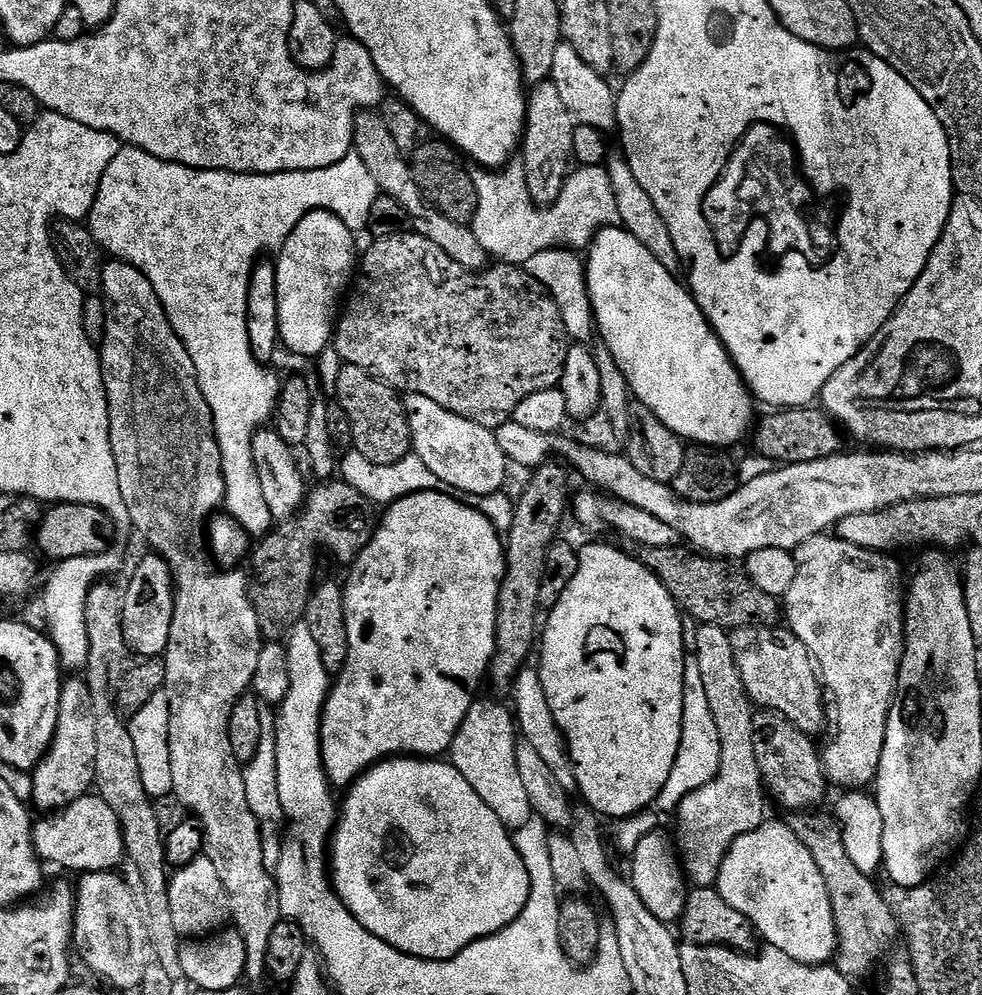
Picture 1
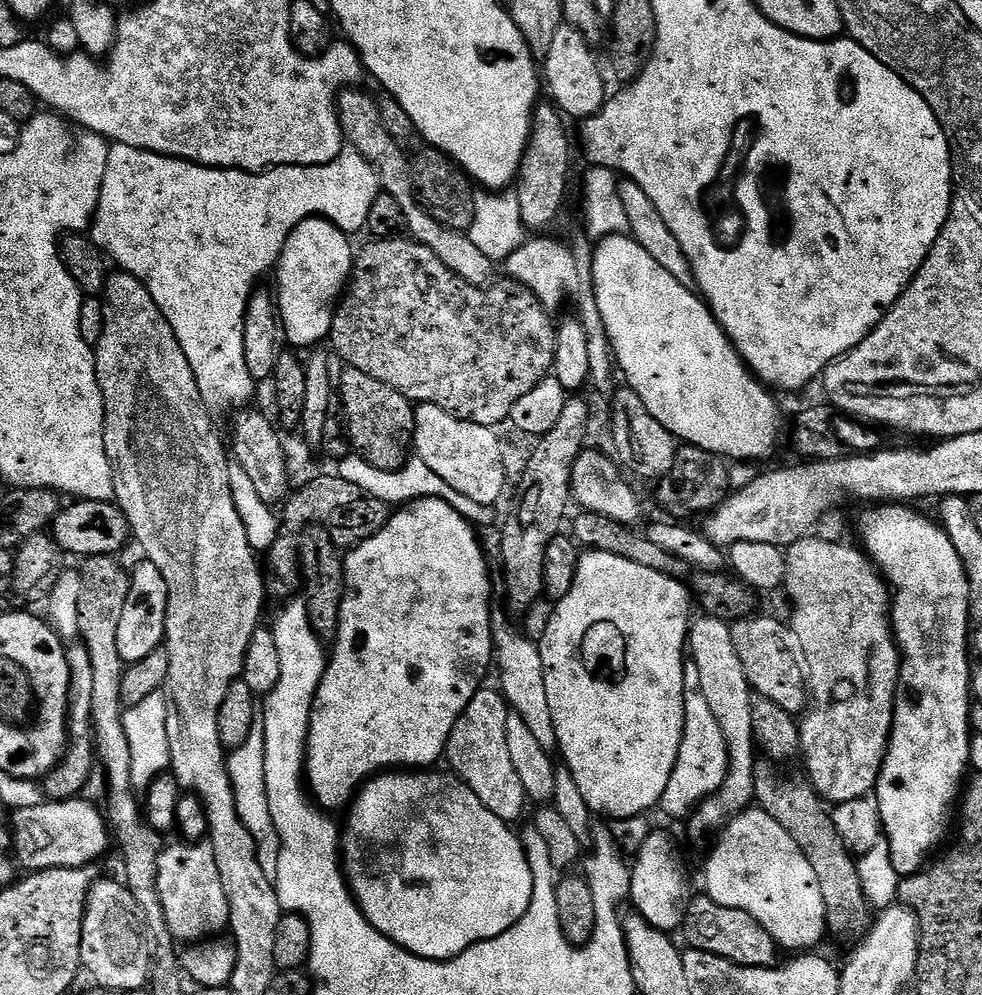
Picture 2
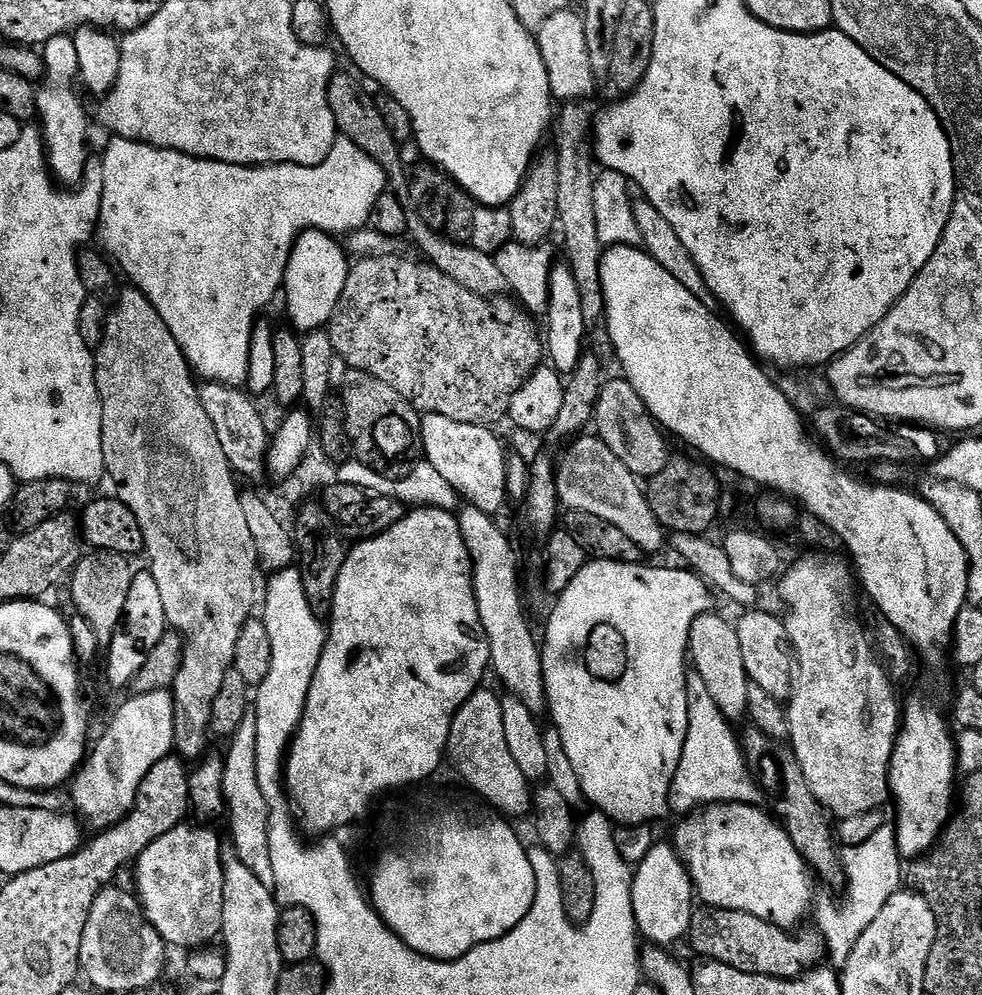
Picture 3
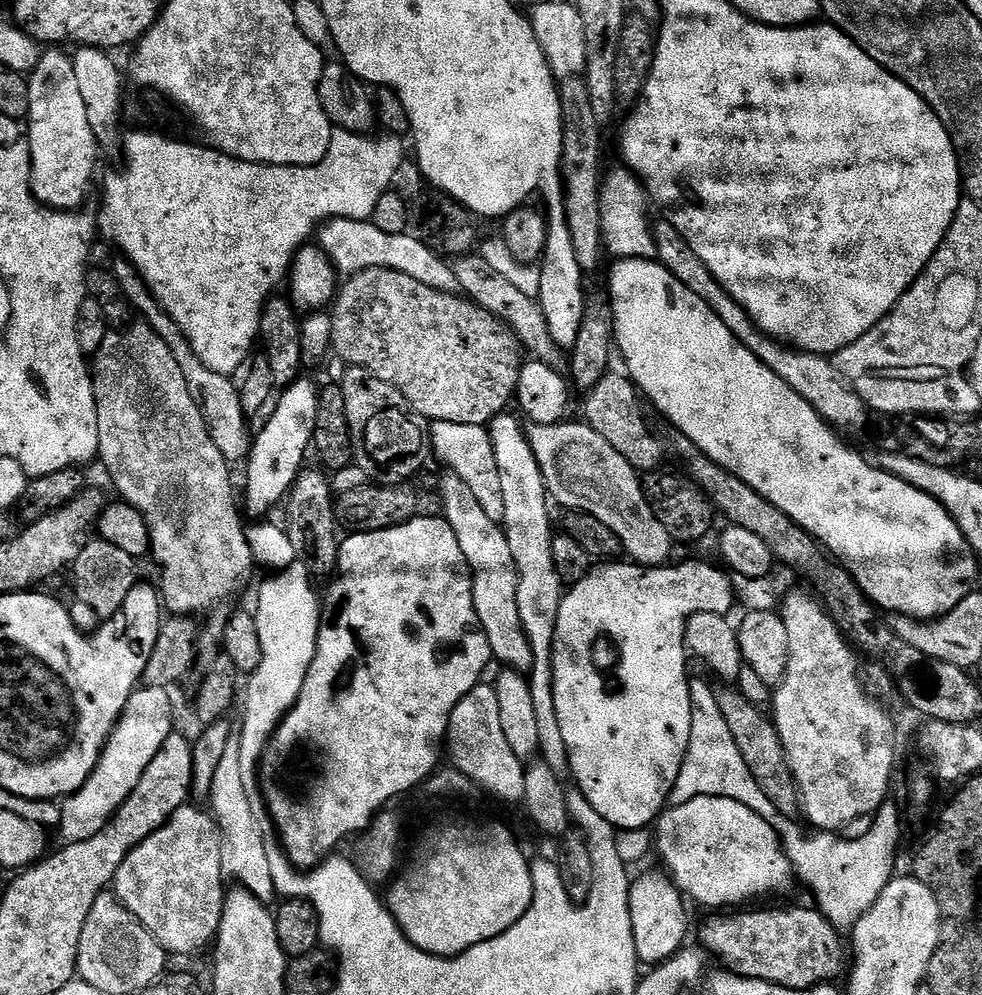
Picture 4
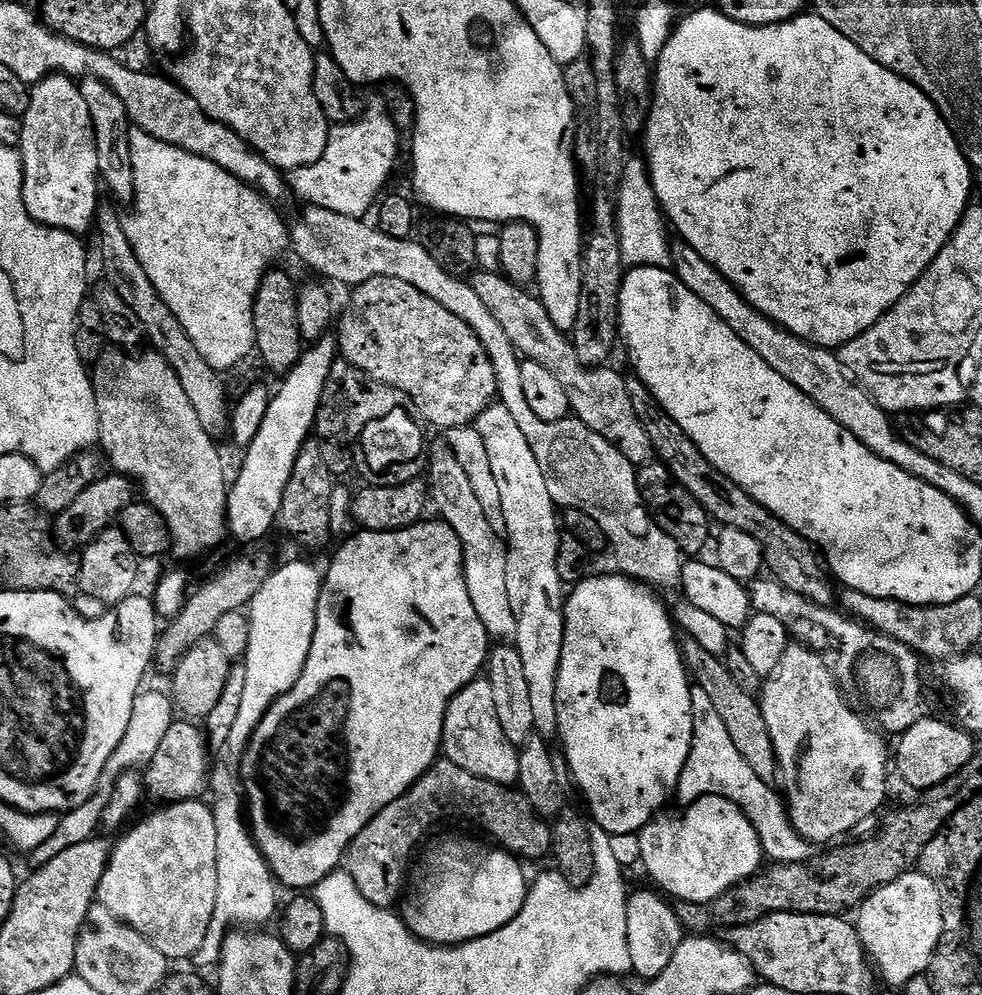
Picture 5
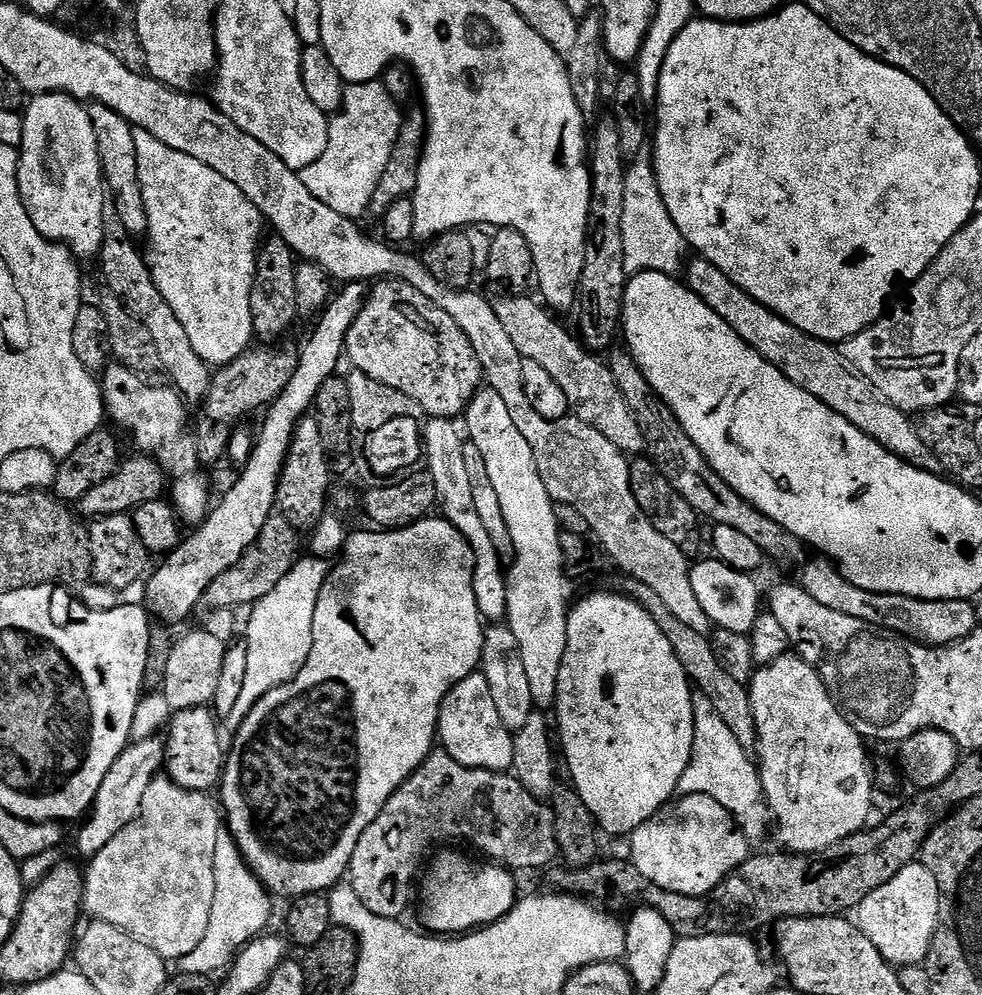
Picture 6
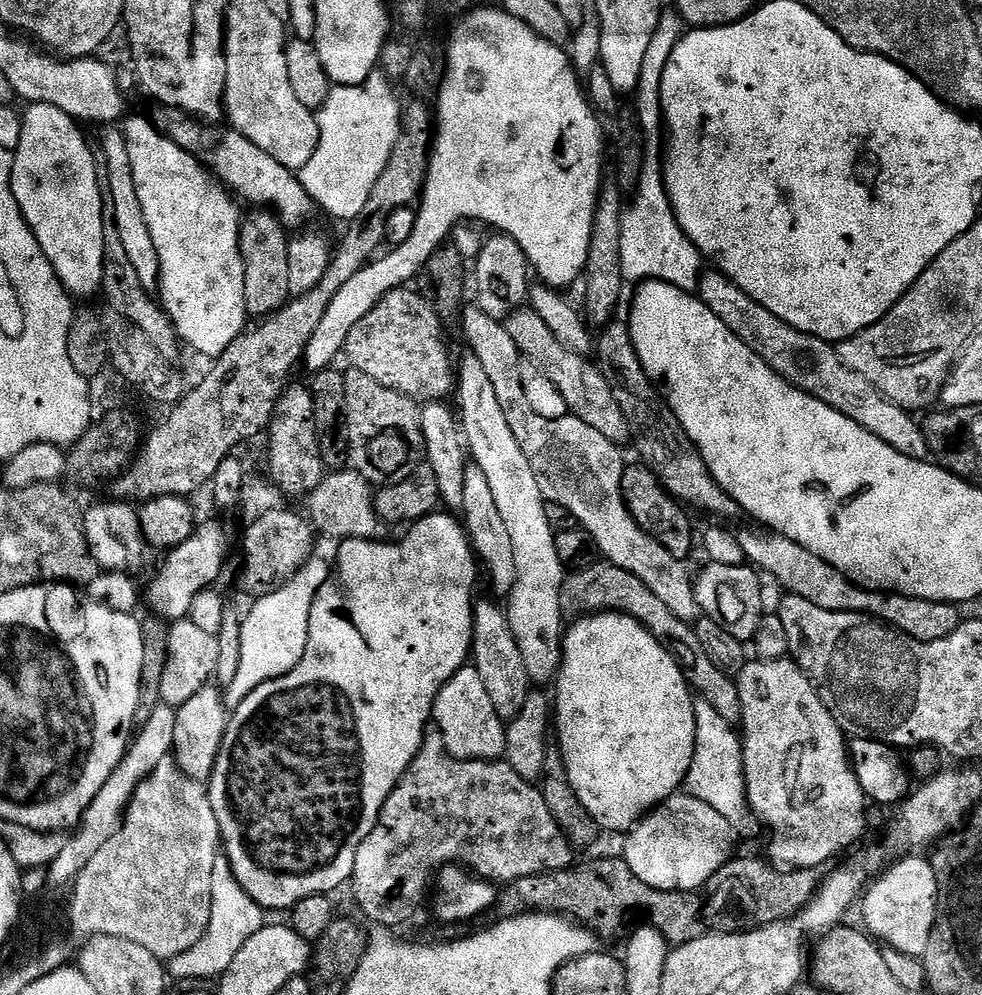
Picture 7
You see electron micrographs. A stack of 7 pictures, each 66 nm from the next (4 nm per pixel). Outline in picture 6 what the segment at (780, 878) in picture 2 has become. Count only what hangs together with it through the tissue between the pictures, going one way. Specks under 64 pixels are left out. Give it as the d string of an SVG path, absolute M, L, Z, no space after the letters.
M706 794L680 796L675 802L665 804L645 824L638 826L638 830L631 832L630 841L633 848L630 863L636 867L638 874L642 874L662 890L687 896L708 895L727 876L743 868L745 862L750 859L748 839L744 837L732 815L726 810L726 806L714 802L714 798L706 798Z

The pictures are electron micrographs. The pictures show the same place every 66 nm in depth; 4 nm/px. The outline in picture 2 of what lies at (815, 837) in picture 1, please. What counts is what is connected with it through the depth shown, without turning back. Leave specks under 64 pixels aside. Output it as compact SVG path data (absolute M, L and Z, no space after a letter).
M767 758L757 759L754 766L756 783L755 803L759 811L770 814L798 842L798 850L806 854L806 862L814 869L814 878L818 878L818 890L822 890L822 902L828 911L827 927L840 936L860 938L868 932L874 916L866 894L862 890L860 865L851 852L846 850L838 826L834 826L829 805L807 779L795 780L783 772L781 765Z

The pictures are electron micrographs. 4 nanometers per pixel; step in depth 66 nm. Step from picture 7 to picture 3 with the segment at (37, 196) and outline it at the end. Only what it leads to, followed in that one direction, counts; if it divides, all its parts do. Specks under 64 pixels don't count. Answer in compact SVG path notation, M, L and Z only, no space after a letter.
M72 36L50 38L50 42L42 46L42 59L44 74L36 94L36 111L44 137L48 167L61 185L76 186L84 178L84 168L88 165L90 153L88 153L88 112L84 109L79 94L76 93L80 67L78 50L74 46Z

